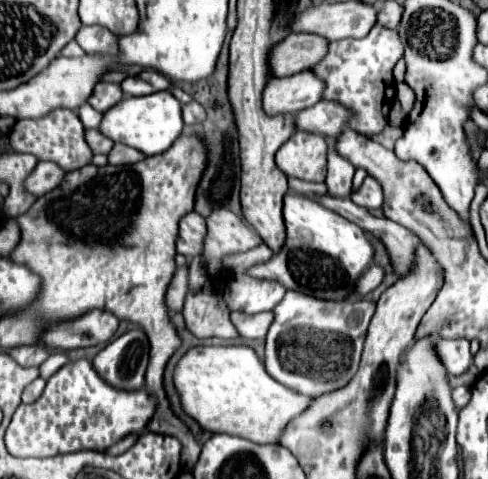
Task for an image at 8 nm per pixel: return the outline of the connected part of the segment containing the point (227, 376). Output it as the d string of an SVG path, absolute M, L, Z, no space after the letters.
M246 345L192 347L178 361L172 381L182 411L198 421L204 431L238 435L254 443L278 443L284 425L302 413L310 401L310 397L274 381L266 373L264 363L258 359L254 349Z

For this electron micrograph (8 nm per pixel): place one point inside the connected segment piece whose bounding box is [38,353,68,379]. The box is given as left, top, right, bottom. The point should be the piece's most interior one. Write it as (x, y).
(54, 362)

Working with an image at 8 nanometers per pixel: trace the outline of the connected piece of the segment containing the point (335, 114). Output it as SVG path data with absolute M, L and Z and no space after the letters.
M318 101L294 115L296 131L318 133L324 137L338 137L350 119L348 109L332 101Z

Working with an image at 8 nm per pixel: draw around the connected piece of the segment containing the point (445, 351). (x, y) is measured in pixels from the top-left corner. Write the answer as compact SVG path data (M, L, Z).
M434 339L434 351L450 375L466 373L472 365L470 343L464 339Z

